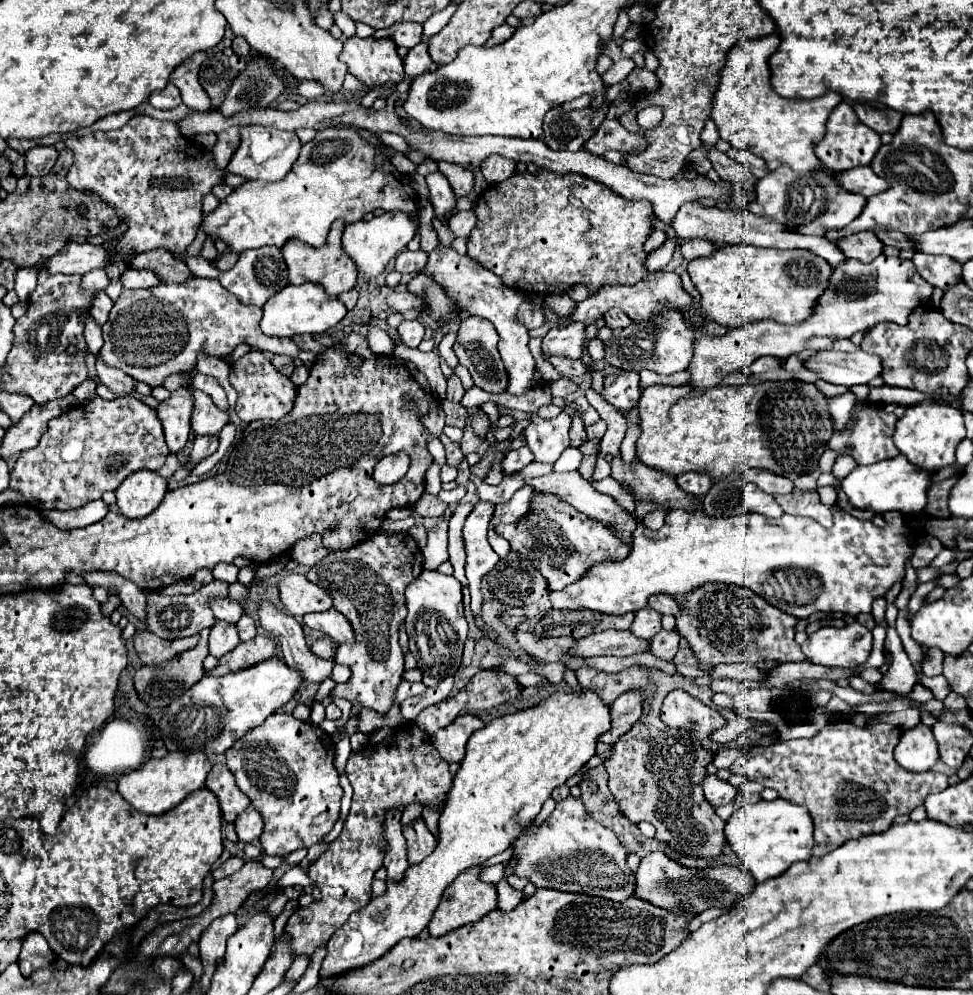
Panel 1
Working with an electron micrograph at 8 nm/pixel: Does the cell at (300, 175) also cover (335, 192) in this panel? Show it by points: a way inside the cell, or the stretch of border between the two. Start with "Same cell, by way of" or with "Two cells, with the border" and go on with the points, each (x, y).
Same cell, by way of (319, 181)

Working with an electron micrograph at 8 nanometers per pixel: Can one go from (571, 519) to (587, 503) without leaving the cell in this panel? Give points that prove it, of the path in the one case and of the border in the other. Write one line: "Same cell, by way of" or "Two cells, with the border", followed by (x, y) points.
Two cells, with the border (541, 494), (552, 494), (561, 498), (563, 502), (573, 506), (575, 510), (586, 514), (589, 518), (597, 519), (597, 522), (606, 523), (615, 532)

